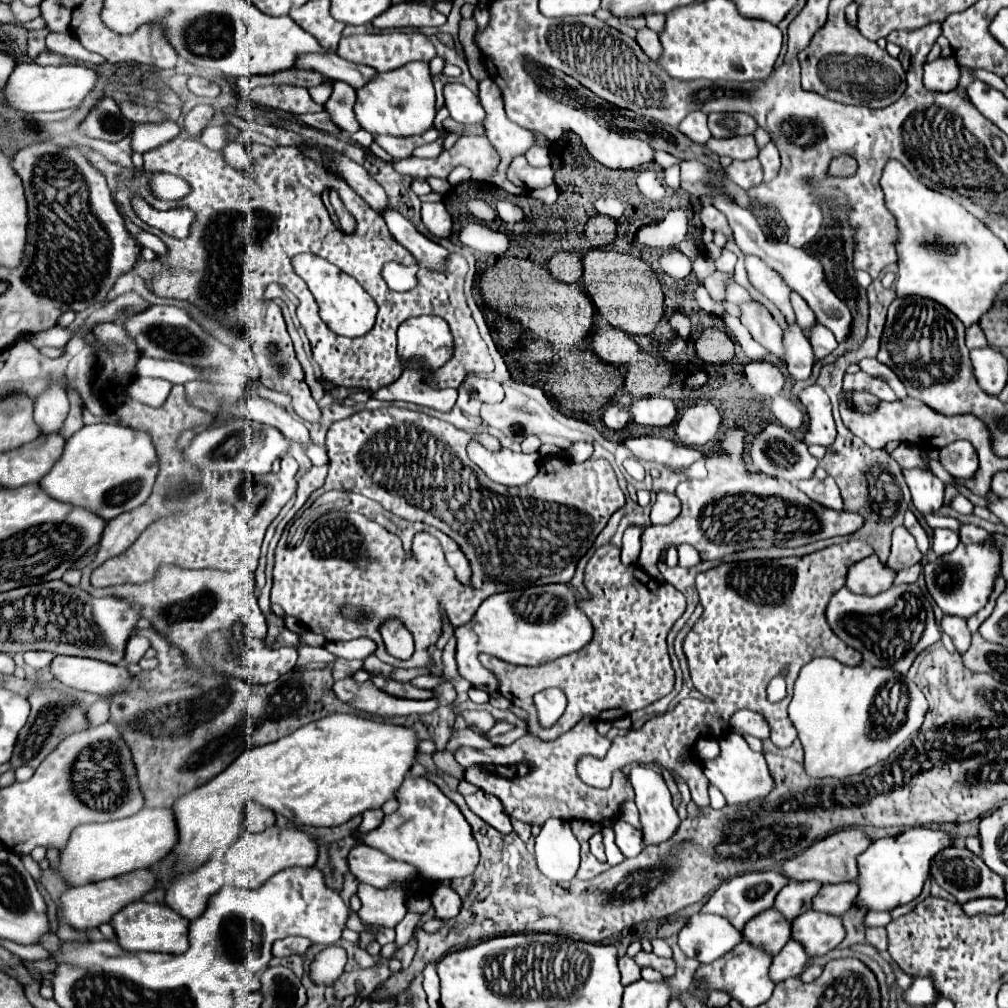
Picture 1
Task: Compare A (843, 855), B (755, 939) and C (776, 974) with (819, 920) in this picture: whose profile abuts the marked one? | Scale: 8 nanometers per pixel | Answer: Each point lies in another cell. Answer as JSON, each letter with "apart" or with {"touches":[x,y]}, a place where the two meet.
{"A":"apart","B":{"touches":[790,931]},"C":{"touches":[802,947]}}

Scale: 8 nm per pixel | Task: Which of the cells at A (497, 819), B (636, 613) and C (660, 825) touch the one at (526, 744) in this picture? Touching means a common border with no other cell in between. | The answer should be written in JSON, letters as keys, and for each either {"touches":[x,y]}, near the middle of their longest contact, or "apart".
{"A":{"touches":[498,801]},"B":{"touches":[563,733]},"C":{"touches":[631,786]}}

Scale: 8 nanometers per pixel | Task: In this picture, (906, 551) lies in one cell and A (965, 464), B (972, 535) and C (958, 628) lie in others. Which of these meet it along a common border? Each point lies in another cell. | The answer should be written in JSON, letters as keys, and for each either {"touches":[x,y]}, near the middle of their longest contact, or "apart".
{"A":"apart","B":"apart","C":"apart"}

